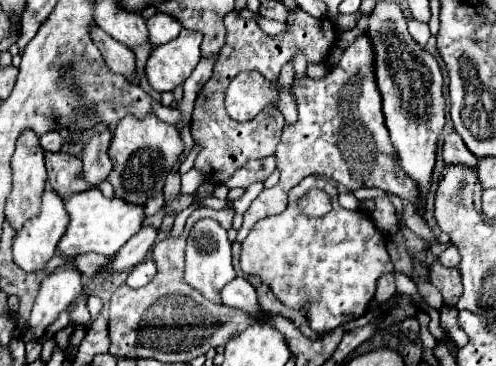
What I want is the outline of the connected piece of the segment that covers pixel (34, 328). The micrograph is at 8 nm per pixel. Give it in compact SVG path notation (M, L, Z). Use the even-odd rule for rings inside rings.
M66 262L58 266L52 274L48 274L40 284L32 316L28 320L28 330L24 332L24 340L38 340L58 318L58 314L66 310L70 302L82 292L82 286L82 274L74 268L72 262Z

